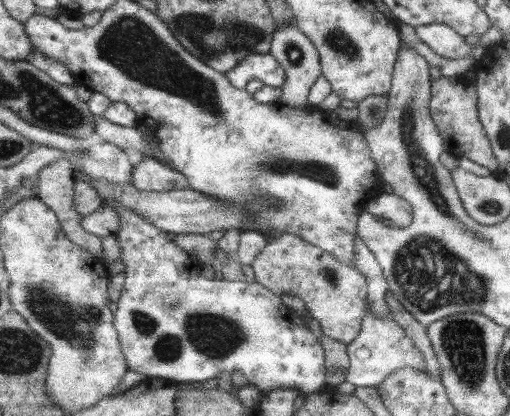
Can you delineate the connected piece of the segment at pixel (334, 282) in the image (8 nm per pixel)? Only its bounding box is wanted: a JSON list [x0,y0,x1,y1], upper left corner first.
[250,233,368,345]

